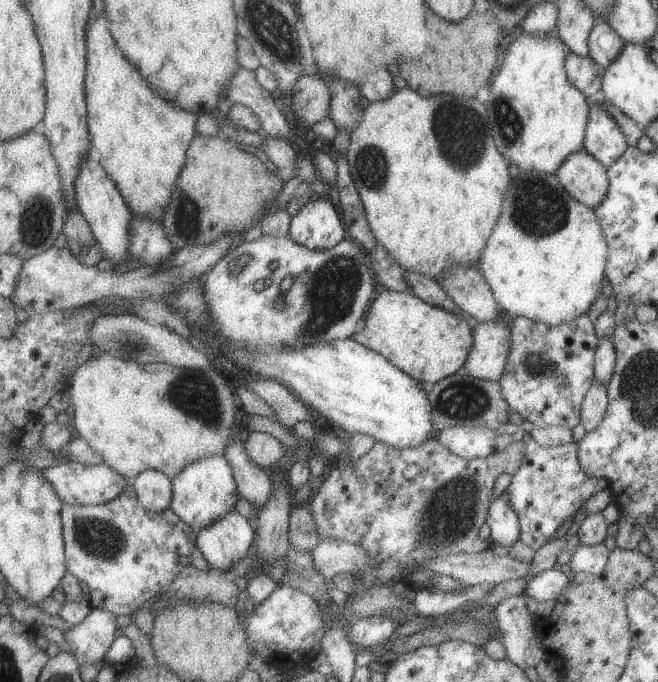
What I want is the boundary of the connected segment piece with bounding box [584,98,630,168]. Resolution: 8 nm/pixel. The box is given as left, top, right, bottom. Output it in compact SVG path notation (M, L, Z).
M603 99L588 100L588 126L584 137L584 148L603 164L610 168L630 146L626 142L624 133L618 123L604 106L600 104Z

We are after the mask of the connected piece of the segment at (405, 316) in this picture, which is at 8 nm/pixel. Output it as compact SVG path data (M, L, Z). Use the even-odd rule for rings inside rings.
M379 288L367 311L365 327L357 334L355 340L369 349L379 352L396 368L409 374L412 378L433 385L464 367L466 358L470 354L470 348L474 344L473 329L466 318L446 312L442 308L436 308L415 294Z

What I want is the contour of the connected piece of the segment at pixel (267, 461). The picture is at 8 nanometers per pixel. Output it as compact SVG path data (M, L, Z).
M247 431L244 441L248 458L264 470L289 451L278 439L265 432Z

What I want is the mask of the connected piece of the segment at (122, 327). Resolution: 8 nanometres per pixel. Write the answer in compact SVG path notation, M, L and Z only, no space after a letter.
M103 313L88 330L92 346L97 346L102 354L122 358L138 364L168 363L180 368L202 368L207 370L211 363L208 356L194 348L186 338L182 338L162 324L154 324L128 313Z

